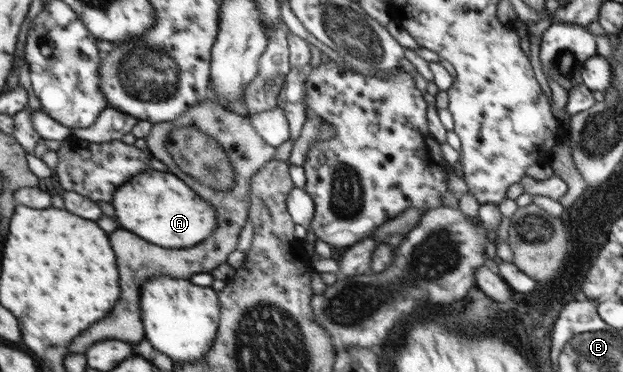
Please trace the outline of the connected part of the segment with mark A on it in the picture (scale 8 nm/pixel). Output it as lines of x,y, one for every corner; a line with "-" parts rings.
144,171
142,175
138,175
138,179
122,185
114,193
112,203
120,223
126,229
142,235
150,243
168,249
194,247
202,243
216,227
214,211
210,209
210,205
180,177
164,171

